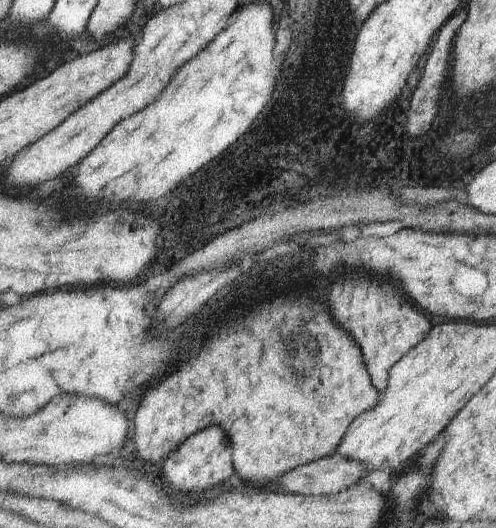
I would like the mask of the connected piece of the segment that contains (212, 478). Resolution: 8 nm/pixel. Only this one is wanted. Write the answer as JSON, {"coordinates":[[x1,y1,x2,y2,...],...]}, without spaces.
{"coordinates":[[212,426,188,438,162,465,169,490,185,494,204,493,208,489,213,490,216,485,222,486,228,479,232,479,235,472,233,451,232,440,218,426]]}

